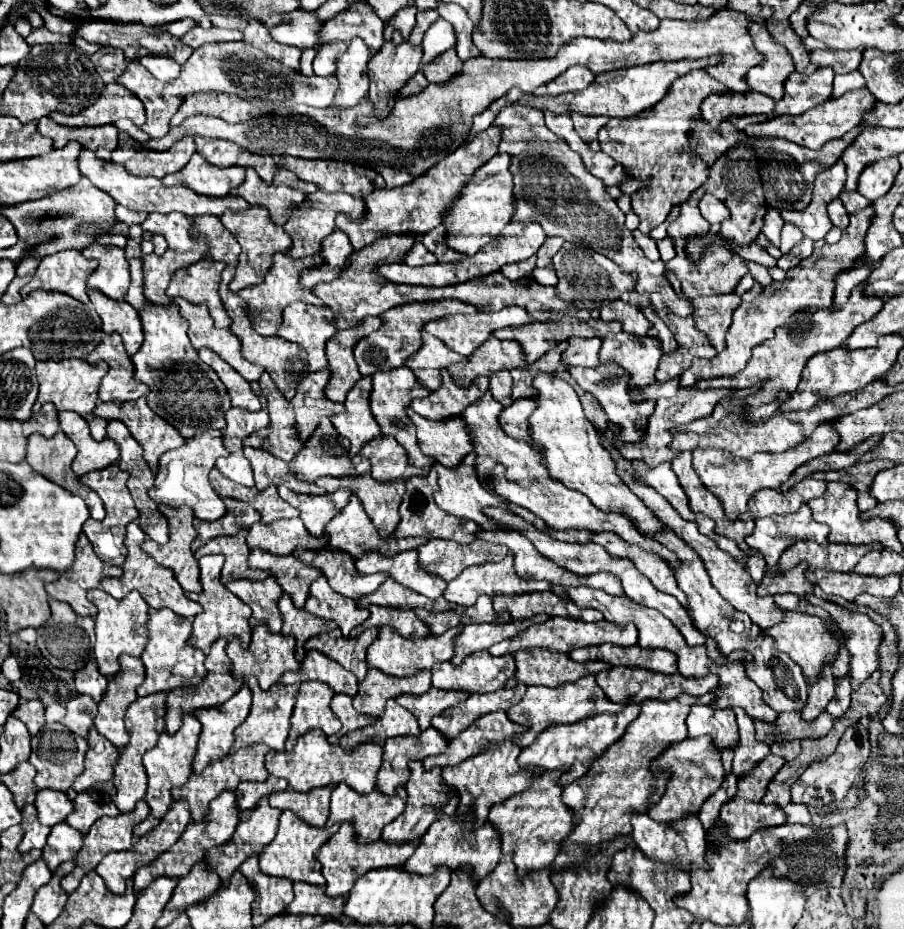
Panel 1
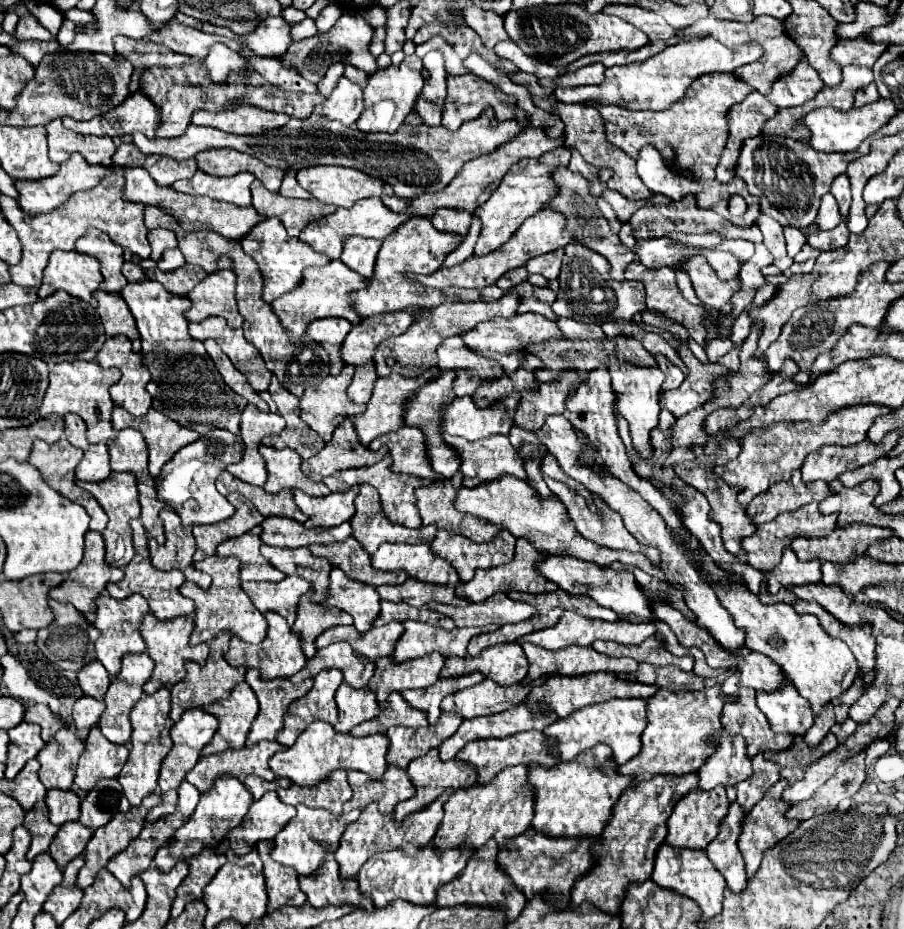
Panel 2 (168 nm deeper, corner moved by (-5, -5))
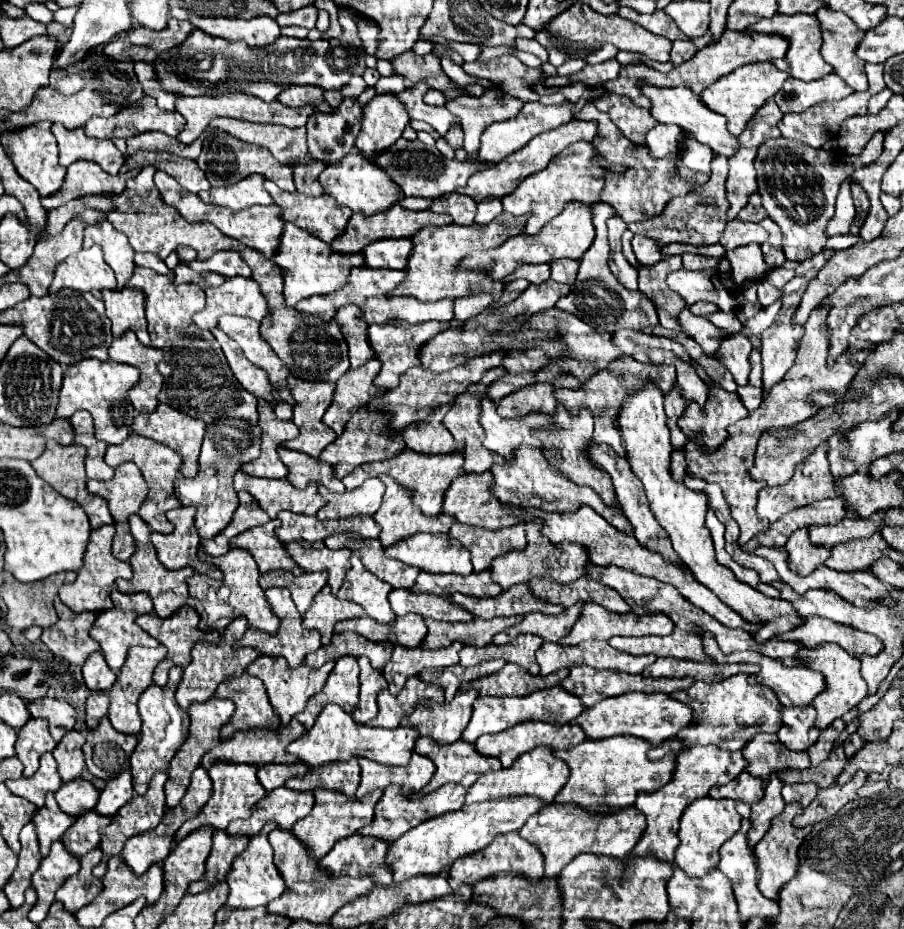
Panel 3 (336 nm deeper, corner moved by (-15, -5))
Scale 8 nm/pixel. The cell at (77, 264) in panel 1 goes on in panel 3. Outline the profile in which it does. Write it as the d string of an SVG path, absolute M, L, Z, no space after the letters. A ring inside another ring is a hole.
M95 244L89 250L77 252L73 258L63 260L57 266L55 280L49 288L51 294L59 292L61 288L91 292L93 296L101 298L101 290L113 290L117 286L111 268L103 260L101 248Z

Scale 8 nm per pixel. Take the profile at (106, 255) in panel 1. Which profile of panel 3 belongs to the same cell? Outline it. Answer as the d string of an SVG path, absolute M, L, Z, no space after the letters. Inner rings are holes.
M99 220L97 224L87 226L85 230L85 248L89 248L91 244L99 244L103 248L105 262L115 272L117 288L121 290L127 284L127 280L133 276L133 268L135 268L133 264L135 252L127 236L115 230L107 220Z

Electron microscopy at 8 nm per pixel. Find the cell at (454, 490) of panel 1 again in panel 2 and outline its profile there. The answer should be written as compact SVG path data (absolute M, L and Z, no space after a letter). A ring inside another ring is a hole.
M505 476L505 480L497 480L497 484L485 484L485 486L477 486L477 488L461 488L461 492L457 494L457 500L455 500L455 508L459 512L475 514L475 516L493 520L495 524L503 524L505 528L509 528L509 532L513 532L513 536L531 540L537 550L547 550L549 554L567 554L567 556L595 562L601 566L621 562L625 566L641 568L643 572L649 572L651 576L655 576L659 580L665 580L663 570L653 566L651 560L643 552L629 554L629 552L611 550L611 548L605 548L605 546L585 540L577 532L577 528L571 524L571 520L567 518L567 508L559 496L541 498L527 482L513 480L513 476Z

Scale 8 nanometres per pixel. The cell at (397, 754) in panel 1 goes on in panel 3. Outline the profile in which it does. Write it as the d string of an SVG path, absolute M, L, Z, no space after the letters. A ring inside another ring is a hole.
M465 692L457 694L451 702L441 704L433 700L421 700L415 712L407 716L405 724L417 728L419 736L431 736L437 744L451 744L459 740L463 728L467 728L475 698L475 692Z

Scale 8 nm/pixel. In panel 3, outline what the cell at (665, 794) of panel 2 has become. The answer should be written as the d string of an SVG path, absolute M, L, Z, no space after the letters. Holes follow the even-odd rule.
M693 746L689 750L681 750L677 754L677 764L675 764L673 778L669 780L669 784L665 784L663 788L659 788L655 792L639 792L639 796L637 796L635 808L645 814L647 828L643 830L643 836L639 838L635 848L631 850L627 862L631 864L635 860L635 856L637 858L655 856L657 860L671 862L675 848L679 844L677 830L679 830L679 818L681 818L683 810L693 800L707 796L711 786L729 784L735 776L739 776L739 772L745 770L745 766L747 766L747 762L741 756L741 752L723 752L715 746Z

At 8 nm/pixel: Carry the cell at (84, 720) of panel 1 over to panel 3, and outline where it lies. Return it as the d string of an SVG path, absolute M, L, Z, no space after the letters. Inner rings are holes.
M95 692L87 698L87 726L97 728L99 720L107 716L109 708L109 696L105 692Z

